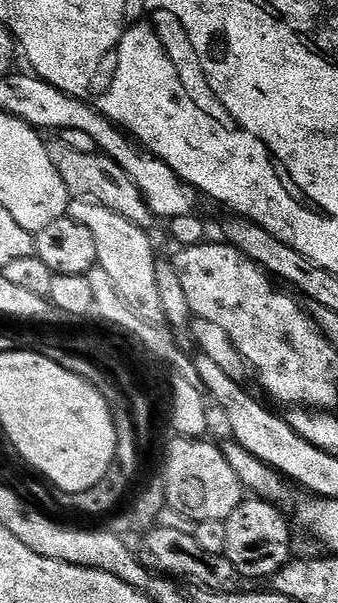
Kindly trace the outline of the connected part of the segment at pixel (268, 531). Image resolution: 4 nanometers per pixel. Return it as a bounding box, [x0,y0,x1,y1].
[225,498,290,580]

